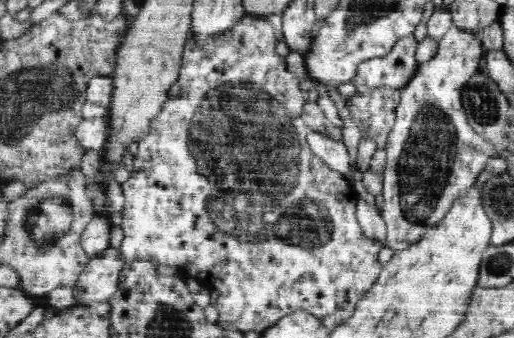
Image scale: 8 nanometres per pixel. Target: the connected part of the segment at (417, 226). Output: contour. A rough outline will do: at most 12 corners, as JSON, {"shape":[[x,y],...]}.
{"shape":[[452,22],[401,89],[382,218],[407,248],[495,146],[460,92],[479,32]]}

